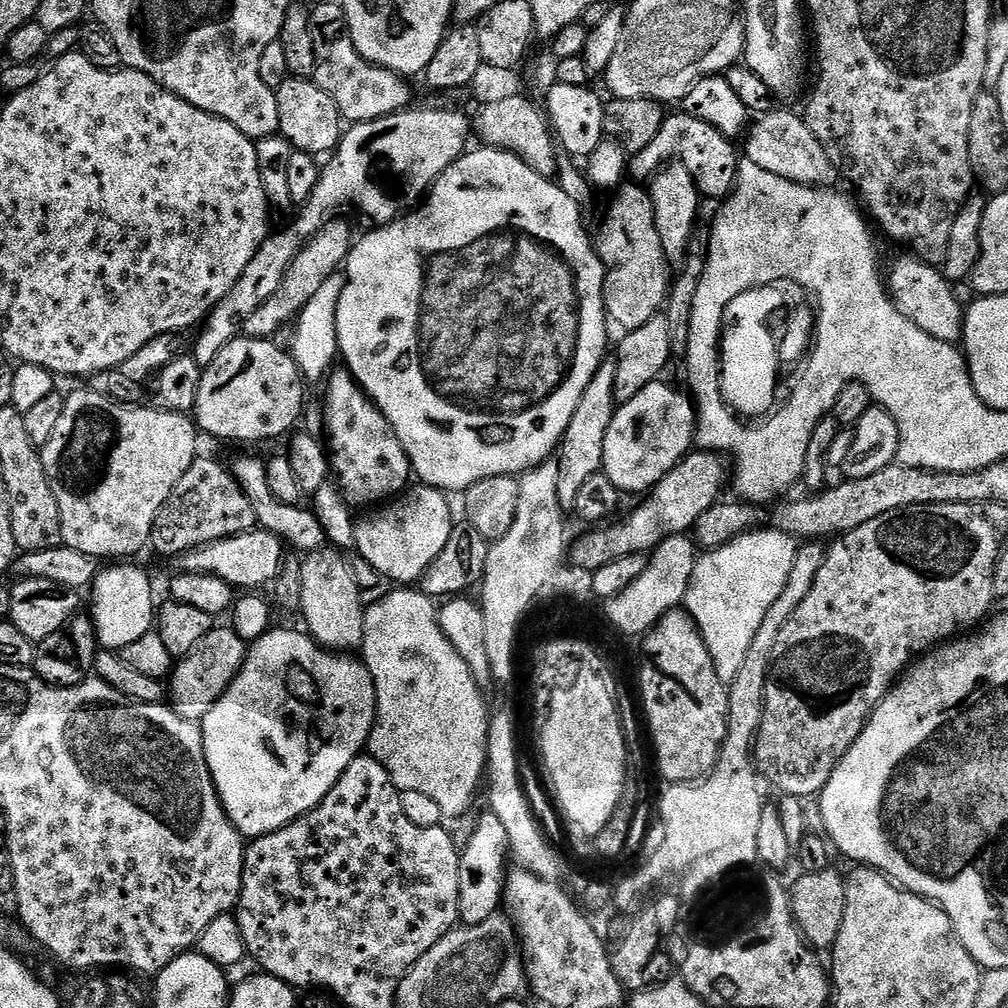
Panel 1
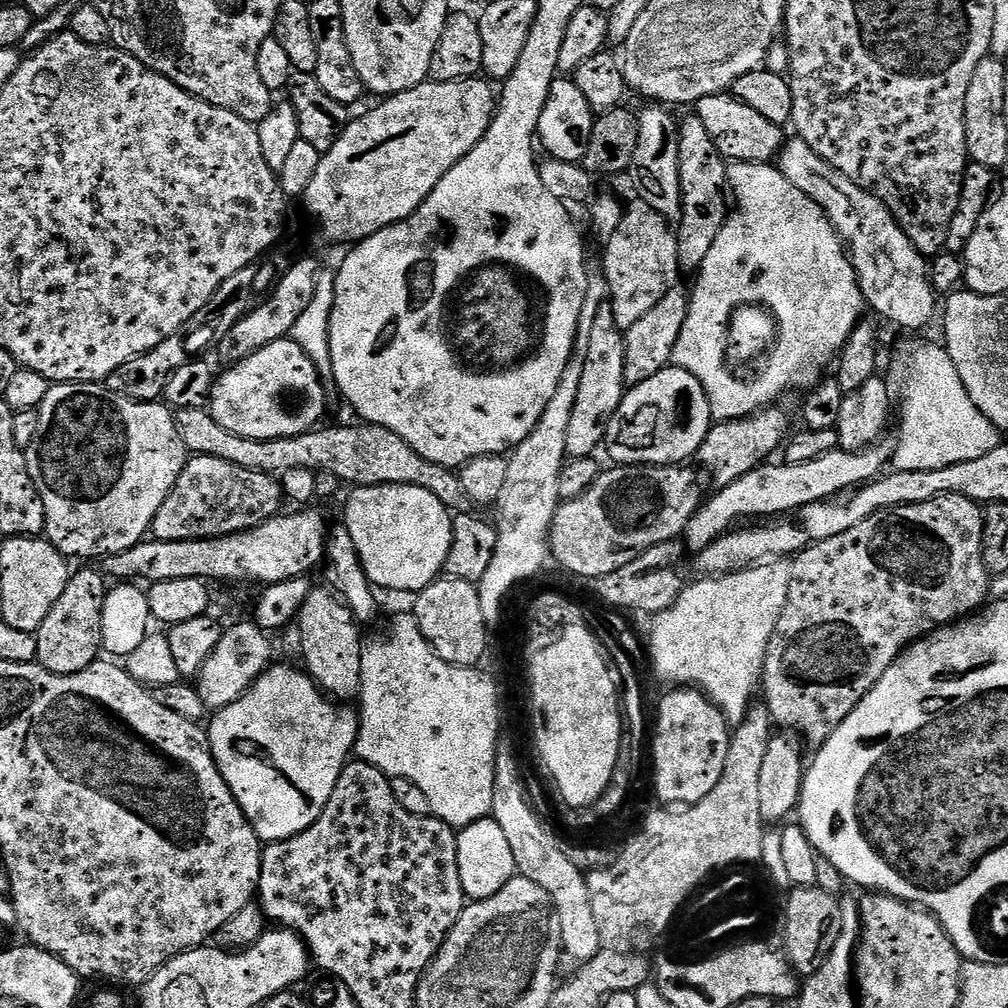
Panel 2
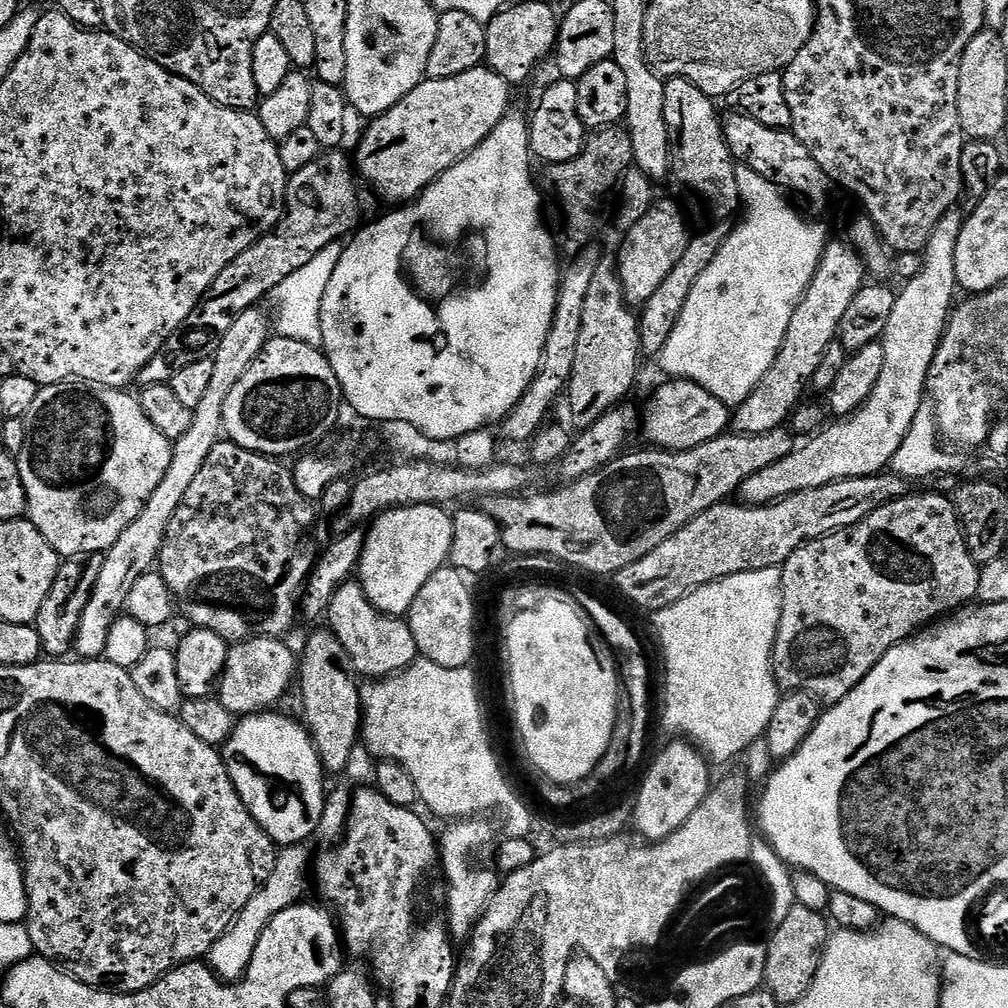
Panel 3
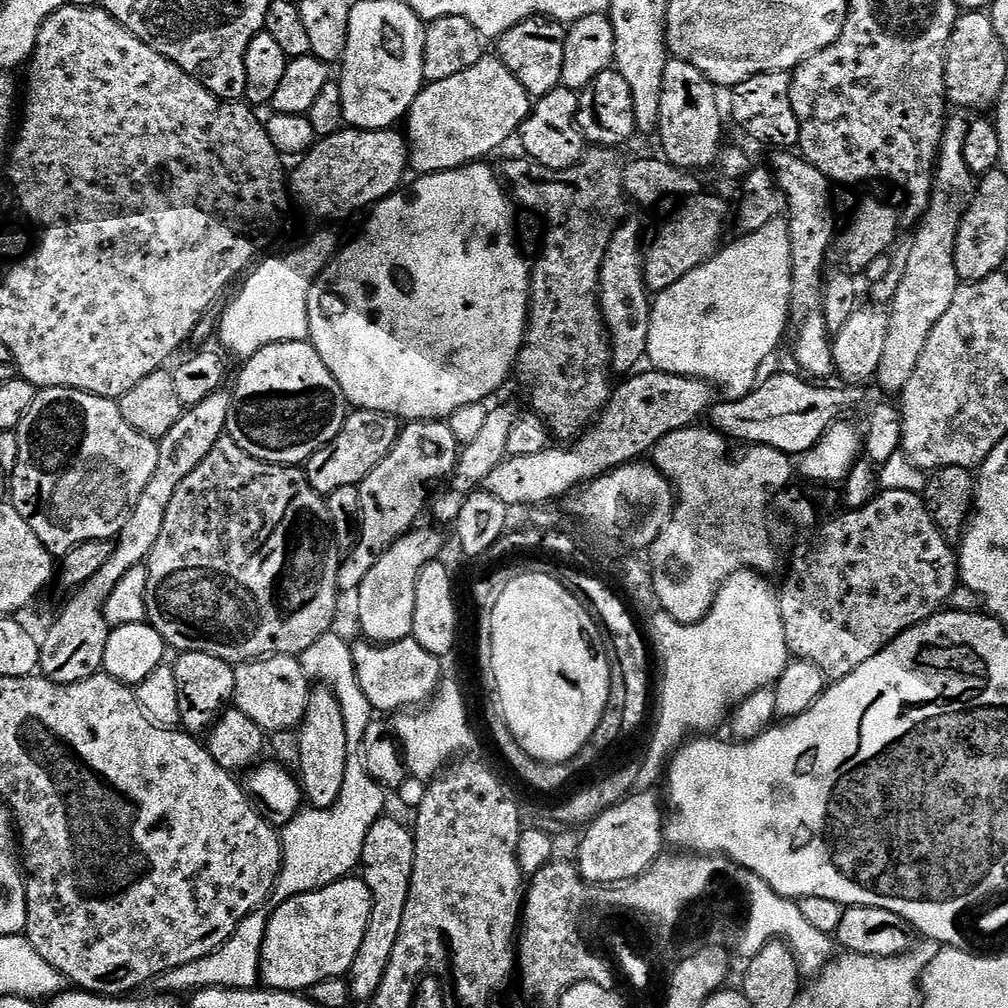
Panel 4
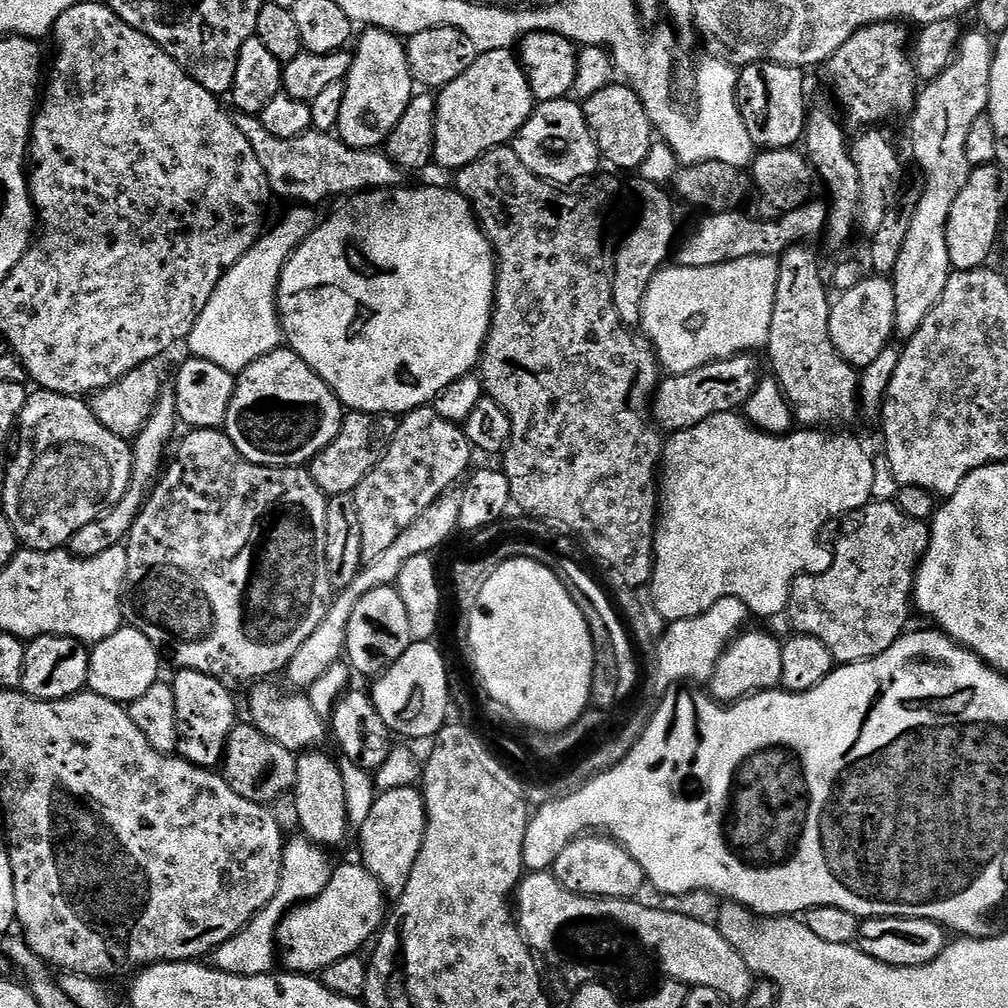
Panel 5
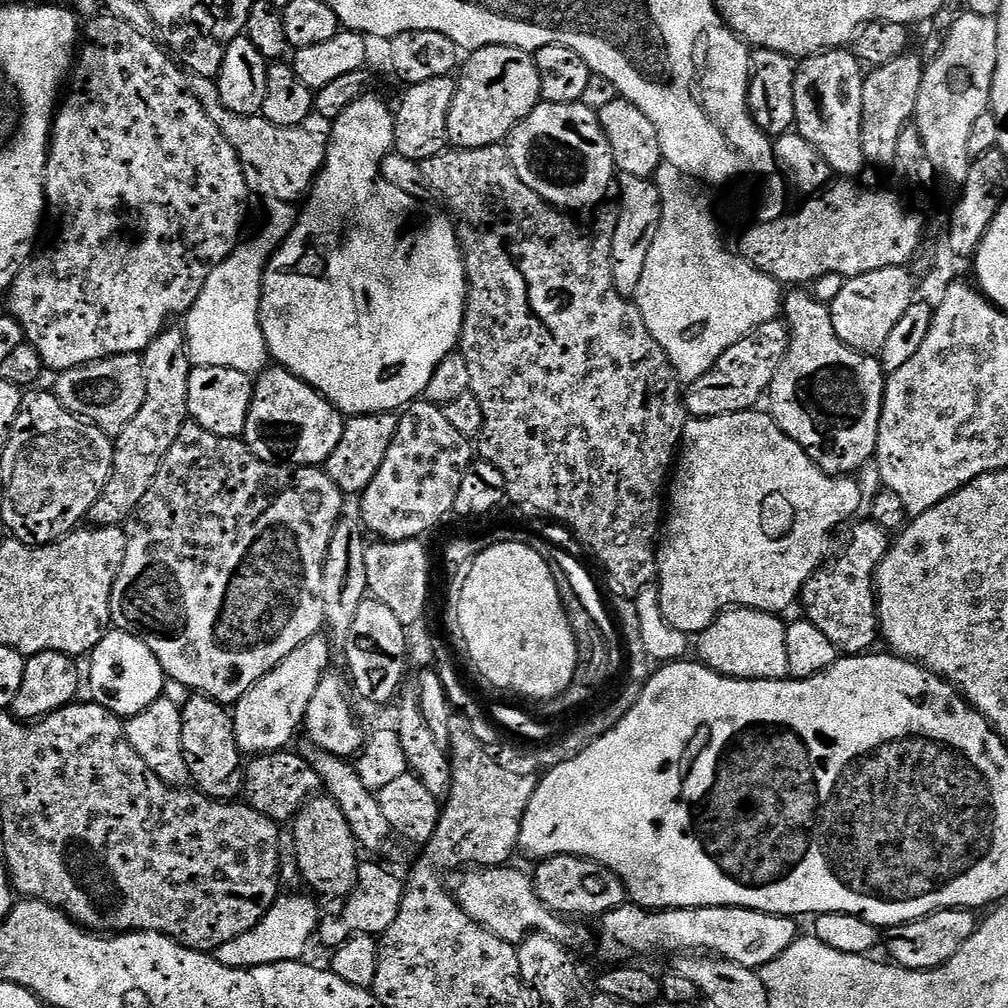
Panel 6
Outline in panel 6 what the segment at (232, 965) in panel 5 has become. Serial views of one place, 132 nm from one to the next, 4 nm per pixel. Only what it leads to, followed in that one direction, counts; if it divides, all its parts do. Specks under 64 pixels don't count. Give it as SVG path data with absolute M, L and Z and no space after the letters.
M277 896L258 926L246 930L246 934L238 934L238 938L230 938L230 942L222 942L222 946L216 948L216 960L227 968L257 968L287 960L300 960L322 923L320 908L315 904L317 901L308 896Z

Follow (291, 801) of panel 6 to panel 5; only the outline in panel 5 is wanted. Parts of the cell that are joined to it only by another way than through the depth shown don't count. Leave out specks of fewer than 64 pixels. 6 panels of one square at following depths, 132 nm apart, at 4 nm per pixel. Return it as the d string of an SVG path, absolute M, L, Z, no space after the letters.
M251 722L237 723L230 734L228 745L222 761L222 775L242 798L255 804L272 806L275 800L291 793L296 786L297 753L286 750L286 746L278 746L266 734L262 734Z

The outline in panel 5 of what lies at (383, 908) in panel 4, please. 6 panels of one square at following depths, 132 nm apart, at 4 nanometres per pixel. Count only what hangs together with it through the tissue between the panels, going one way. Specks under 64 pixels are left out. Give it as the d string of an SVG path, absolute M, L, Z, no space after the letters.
M419 787L390 789L381 791L377 795L374 806L370 806L370 815L366 817L366 822L358 826L360 832L360 856L363 866L378 878L382 890L389 897L395 898L406 890L406 882L410 882L410 870L414 870L414 862L418 862L418 850L422 850L422 838L426 834L426 806L424 805L424 794Z

